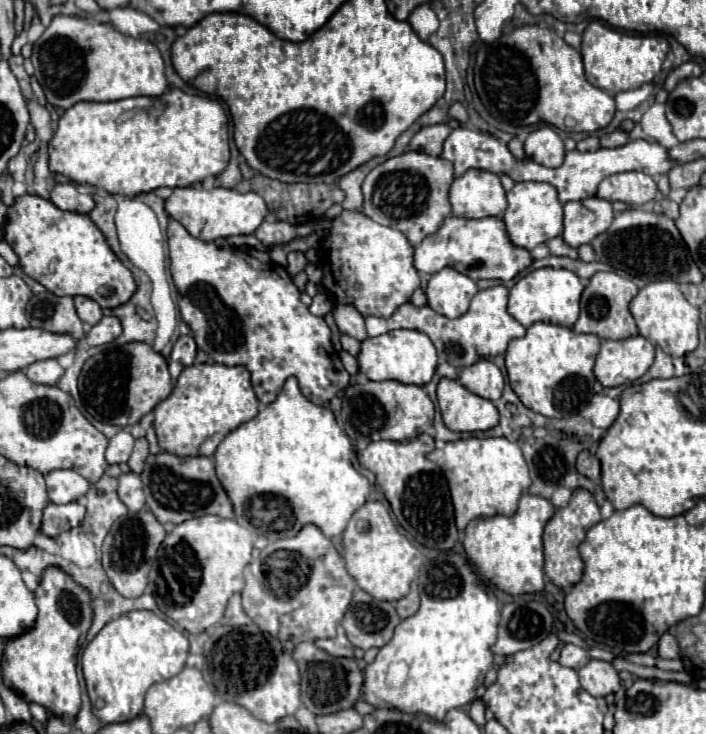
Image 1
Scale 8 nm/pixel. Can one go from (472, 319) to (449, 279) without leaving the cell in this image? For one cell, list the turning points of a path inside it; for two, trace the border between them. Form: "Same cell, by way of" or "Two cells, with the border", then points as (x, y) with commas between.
Two cells, with the border (427, 304), (435, 312), (447, 316), (447, 318), (459, 318), (459, 316), (467, 312), (471, 298), (480, 289)

